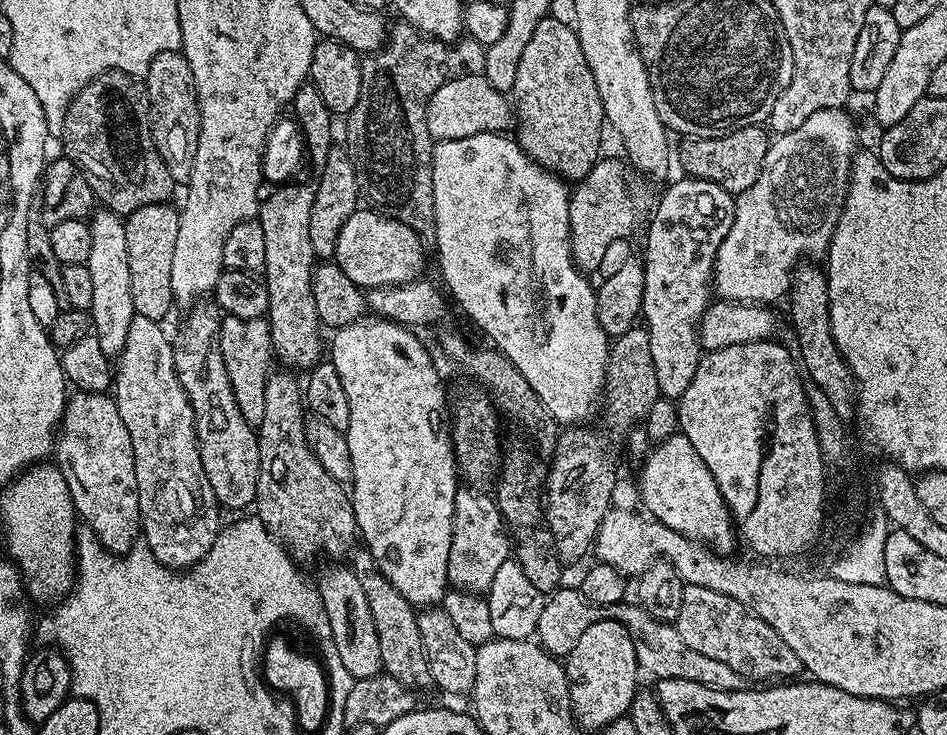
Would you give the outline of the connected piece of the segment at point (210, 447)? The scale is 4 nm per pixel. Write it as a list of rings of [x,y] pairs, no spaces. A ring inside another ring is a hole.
[[[200,302],[191,309],[192,312],[188,316],[188,325],[180,332],[180,344],[173,347],[174,366],[178,374],[178,382],[182,382],[182,390],[186,390],[186,398],[190,402],[190,406],[194,410],[194,422],[196,423],[196,440],[200,443],[200,457],[202,458],[202,470],[206,470],[206,479],[210,481],[210,490],[214,490],[214,498],[220,503],[221,509],[228,508],[244,508],[240,510],[248,510],[255,505],[256,487],[258,486],[258,474],[260,473],[260,441],[258,432],[253,425],[248,424],[242,414],[238,410],[238,402],[234,402],[234,392],[230,390],[230,380],[226,374],[226,362],[222,362],[222,350],[220,349],[220,322],[221,317],[218,315],[217,309],[211,303]]]

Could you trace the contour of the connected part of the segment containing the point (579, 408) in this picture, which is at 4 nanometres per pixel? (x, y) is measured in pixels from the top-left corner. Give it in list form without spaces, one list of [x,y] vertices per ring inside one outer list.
[[[479,132],[470,138],[461,140],[442,140],[432,150],[432,177],[434,178],[434,237],[436,236],[436,252],[440,255],[440,272],[444,275],[443,287],[447,295],[489,336],[497,352],[503,354],[530,382],[530,390],[538,394],[538,398],[550,410],[557,425],[580,426],[596,412],[604,390],[604,375],[608,365],[610,338],[602,330],[596,313],[596,288],[588,285],[589,277],[577,268],[572,261],[570,246],[570,210],[568,198],[570,188],[557,173],[548,172],[540,164],[534,163],[511,135],[499,132]]]

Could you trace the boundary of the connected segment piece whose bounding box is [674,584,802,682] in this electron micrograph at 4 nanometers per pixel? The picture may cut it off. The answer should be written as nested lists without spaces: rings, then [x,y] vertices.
[[[687,585],[682,594],[680,613],[674,623],[678,634],[686,638],[686,646],[690,646],[690,650],[698,650],[698,654],[726,662],[730,670],[738,670],[738,674],[749,681],[772,682],[777,678],[796,678],[799,677],[796,675],[801,675],[798,654],[786,646],[782,634],[778,634],[774,626],[756,616],[745,604],[720,594],[718,590]]]

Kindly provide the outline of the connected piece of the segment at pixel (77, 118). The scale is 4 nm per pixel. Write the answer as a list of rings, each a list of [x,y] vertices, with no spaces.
[[[111,71],[104,72],[101,76],[95,76],[91,82],[81,92],[76,93],[73,96],[70,106],[66,110],[66,118],[64,119],[64,131],[62,133],[62,141],[64,140],[64,152],[63,155],[76,163],[81,170],[83,170],[85,176],[92,181],[94,185],[94,191],[97,201],[107,211],[115,212],[117,216],[126,218],[134,210],[138,210],[142,206],[150,206],[151,204],[162,204],[171,201],[173,198],[172,191],[178,188],[175,180],[172,179],[170,170],[166,170],[166,161],[158,154],[158,150],[154,146],[152,141],[152,131],[148,129],[148,89],[137,77],[128,76],[124,72]]]

